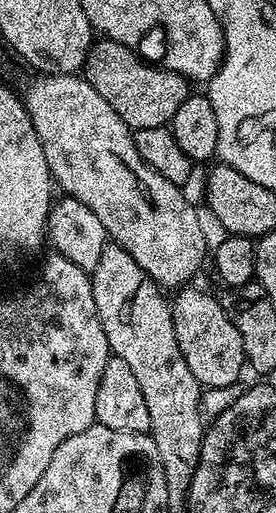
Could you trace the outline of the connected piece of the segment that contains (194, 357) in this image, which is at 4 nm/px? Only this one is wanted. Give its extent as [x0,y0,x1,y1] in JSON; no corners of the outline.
[171,288,245,388]

